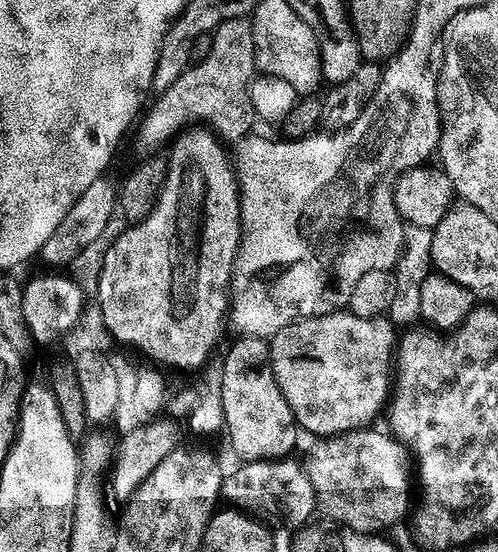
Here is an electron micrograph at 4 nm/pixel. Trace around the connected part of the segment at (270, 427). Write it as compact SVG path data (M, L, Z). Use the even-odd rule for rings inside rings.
M240 335L231 344L223 358L223 372L218 373L221 386L221 401L225 412L225 435L231 439L231 448L243 462L253 460L282 460L290 457L295 443L301 437L301 429L295 422L295 415L277 382L277 374L271 361L271 346L264 337Z

